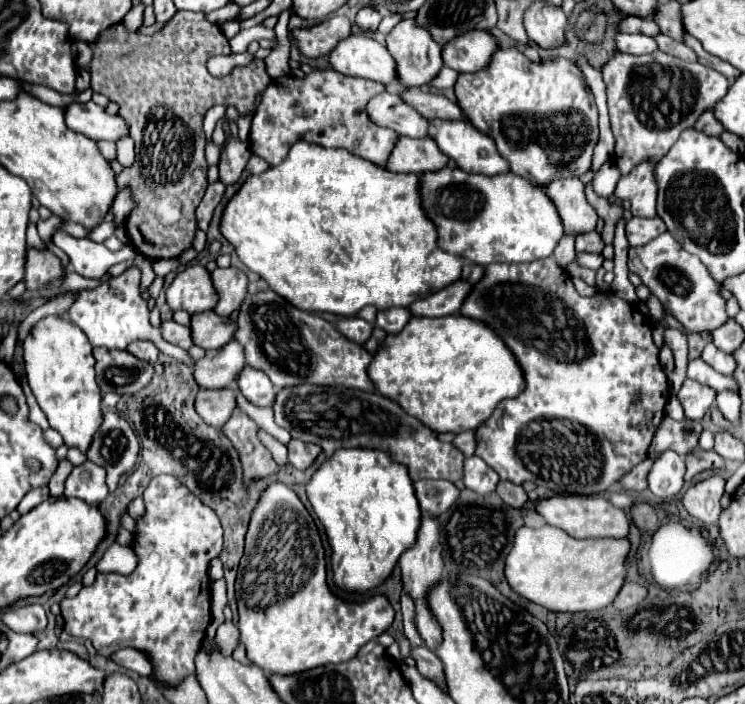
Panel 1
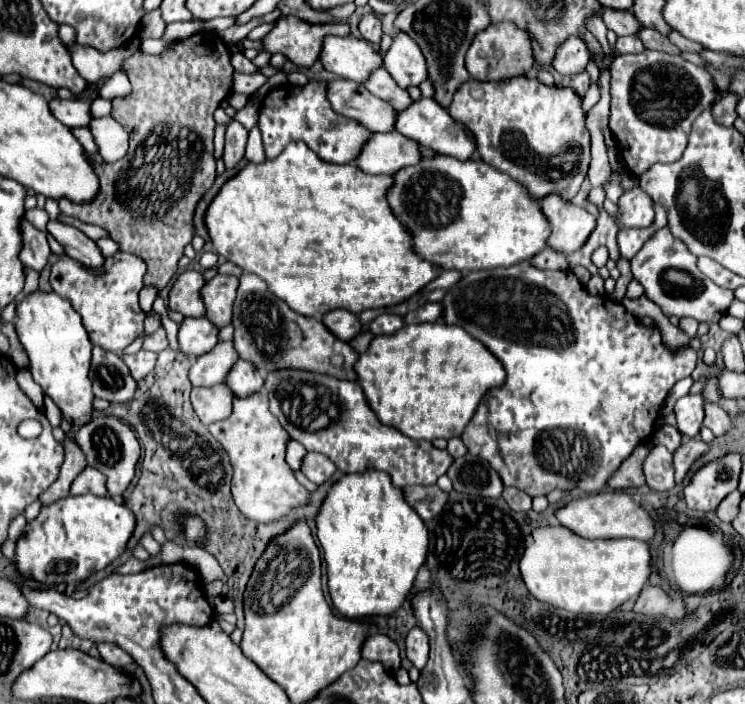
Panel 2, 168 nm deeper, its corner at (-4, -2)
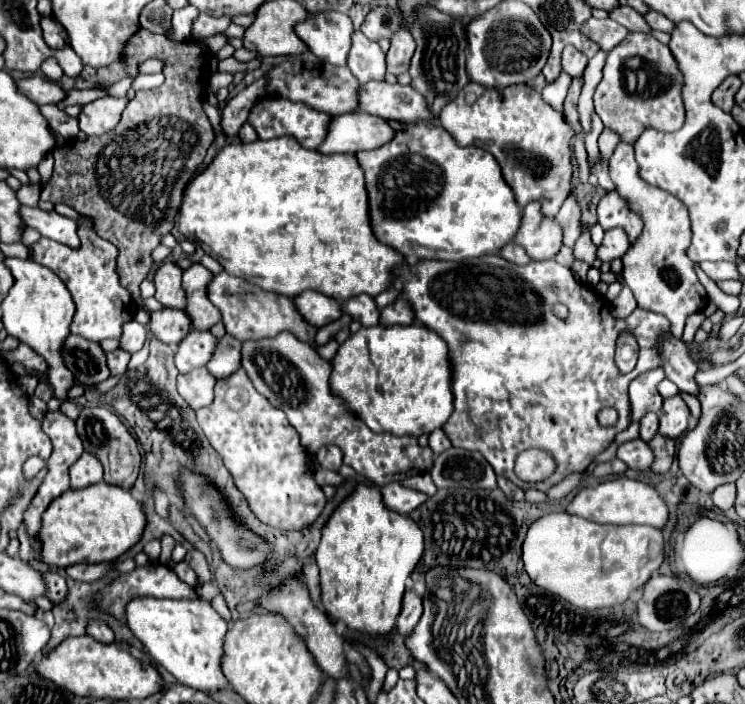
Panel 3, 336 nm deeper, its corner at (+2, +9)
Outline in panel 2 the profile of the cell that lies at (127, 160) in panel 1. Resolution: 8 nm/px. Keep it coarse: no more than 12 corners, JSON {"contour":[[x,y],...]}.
{"contour":[[112,116],[90,120],[106,162],[128,152],[128,134]]}

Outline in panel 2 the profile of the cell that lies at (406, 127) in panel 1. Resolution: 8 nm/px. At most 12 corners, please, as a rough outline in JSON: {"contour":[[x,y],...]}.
{"contour":[[328,80],[334,112],[370,132],[394,130],[390,104],[350,80]]}

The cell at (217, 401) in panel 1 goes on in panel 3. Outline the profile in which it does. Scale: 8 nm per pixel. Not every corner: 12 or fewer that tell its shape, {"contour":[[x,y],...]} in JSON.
{"contour":[[208,369],[178,375],[178,393],[192,407],[208,407],[216,379]]}

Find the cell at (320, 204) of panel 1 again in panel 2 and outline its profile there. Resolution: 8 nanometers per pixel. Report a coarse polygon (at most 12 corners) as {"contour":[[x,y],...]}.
{"contour":[[304,142],[210,202],[214,250],[294,312],[396,306],[438,276],[390,176]]}

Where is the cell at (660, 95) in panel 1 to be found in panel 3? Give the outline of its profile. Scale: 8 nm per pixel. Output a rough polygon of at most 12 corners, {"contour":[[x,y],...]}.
{"contour":[[630,33],[608,53],[594,109],[634,145],[684,125],[668,45]]}

